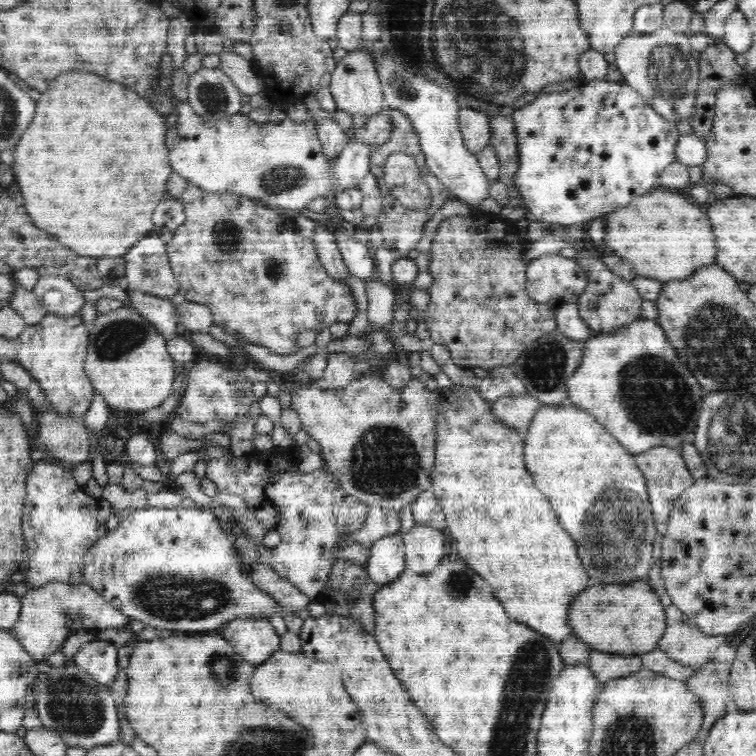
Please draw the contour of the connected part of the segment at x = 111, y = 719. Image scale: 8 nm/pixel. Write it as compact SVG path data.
M72 662L62 667L44 664L43 670L46 678L39 686L37 712L44 727L60 734L59 737L68 746L78 746L85 750L118 740L120 718L110 687L100 686Z

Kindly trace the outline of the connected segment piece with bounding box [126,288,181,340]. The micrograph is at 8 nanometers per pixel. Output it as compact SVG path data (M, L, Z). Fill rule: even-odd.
M126 288L126 294L132 308L150 321L158 334L161 334L166 340L181 333L175 314L176 306L170 299L160 299L152 294L128 291L128 288Z

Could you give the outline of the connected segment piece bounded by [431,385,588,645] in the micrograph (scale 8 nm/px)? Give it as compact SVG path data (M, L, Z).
M469 385L455 386L452 391L446 391L439 389L440 400L438 400L438 415L436 418L436 430L437 440L435 444L435 460L434 472L432 472L432 491L440 500L440 507L446 514L446 520L448 520L448 532L452 536L452 540L456 540L456 552L460 554L460 558L472 568L476 570L490 586L492 586L492 592L494 596L504 604L506 608L506 614L510 614L512 620L518 620L518 622L524 622L528 624L530 628L534 630L540 630L542 634L546 634L551 641L554 641L557 645L562 640L568 640L570 636L573 636L570 626L568 626L568 608L572 604L572 600L576 598L576 594L584 592L588 588L588 574L584 570L584 566L580 564L580 558L578 558L578 547L574 544L574 540L570 538L570 534L558 524L556 520L556 514L554 510L550 508L550 502L546 500L546 496L540 494L538 488L534 488L534 480L532 476L528 474L528 470L524 468L524 452L522 452L522 446L524 446L524 433L520 433L505 424L502 424L494 417L491 412L491 402L484 400L479 391L475 388L472 389Z

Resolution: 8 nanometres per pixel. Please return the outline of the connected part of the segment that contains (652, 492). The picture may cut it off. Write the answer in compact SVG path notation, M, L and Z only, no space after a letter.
M655 445L638 454L636 464L642 470L647 482L647 493L651 502L655 529L663 535L667 531L667 522L670 512L674 508L674 503L687 488L695 483L695 480L685 465L681 451L675 447L668 448L668 446Z

